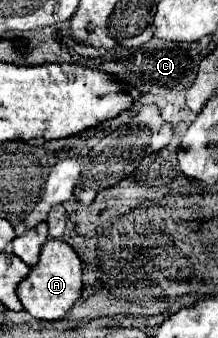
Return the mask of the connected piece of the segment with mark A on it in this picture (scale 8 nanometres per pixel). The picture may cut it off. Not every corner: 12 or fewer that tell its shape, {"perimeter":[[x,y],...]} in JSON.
{"perimeter":[[48,238],[18,298],[34,318],[58,320],[80,298],[82,262]]}

